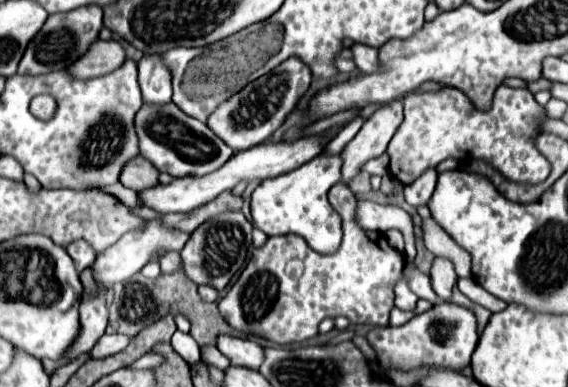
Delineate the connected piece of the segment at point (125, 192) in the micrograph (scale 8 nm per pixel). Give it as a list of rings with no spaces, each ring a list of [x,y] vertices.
[[[121,184],[107,186],[107,188],[101,188],[101,190],[107,190],[107,192],[113,192],[113,194],[117,194],[117,196],[119,196],[119,200],[127,202],[127,206],[131,206],[131,208],[139,208],[139,202],[141,202],[141,198],[137,200],[137,196],[139,196],[139,194],[135,194],[133,190],[125,188],[125,186],[121,186]]]

